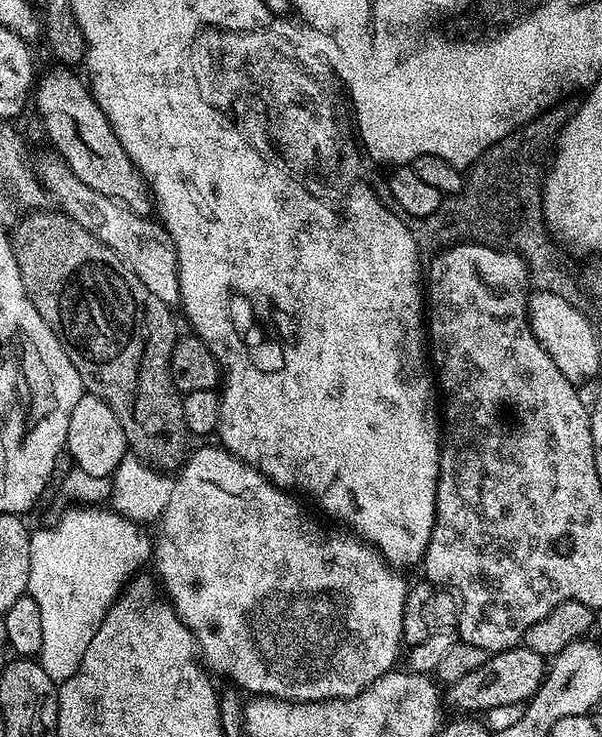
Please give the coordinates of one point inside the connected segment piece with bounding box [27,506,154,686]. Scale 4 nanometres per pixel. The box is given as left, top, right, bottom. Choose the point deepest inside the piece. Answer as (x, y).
(78, 568)

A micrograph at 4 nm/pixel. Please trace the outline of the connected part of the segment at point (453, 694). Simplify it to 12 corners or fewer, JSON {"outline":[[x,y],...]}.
{"outline":[[493,652],[447,685],[464,714],[523,705],[542,686],[545,657]]}

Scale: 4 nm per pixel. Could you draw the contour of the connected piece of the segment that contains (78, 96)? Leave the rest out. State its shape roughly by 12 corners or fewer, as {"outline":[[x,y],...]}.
{"outline":[[56,66],[35,81],[55,155],[90,190],[147,217],[148,183],[91,87]]}

